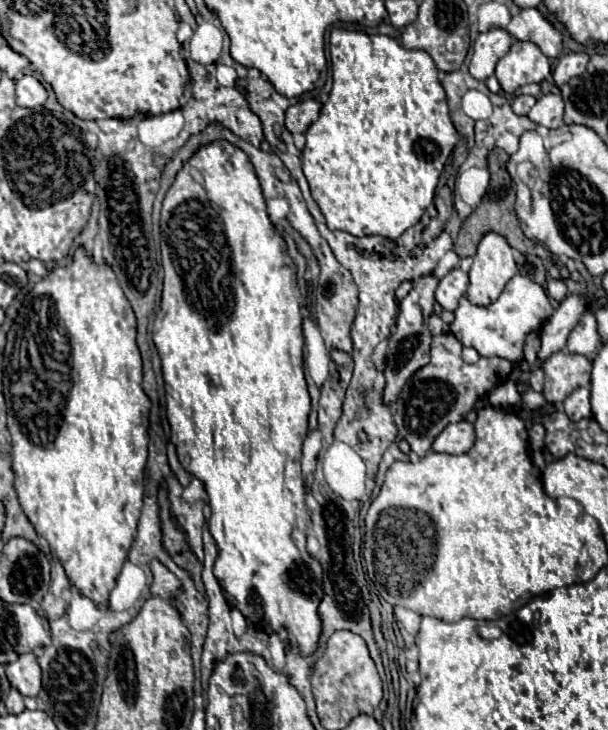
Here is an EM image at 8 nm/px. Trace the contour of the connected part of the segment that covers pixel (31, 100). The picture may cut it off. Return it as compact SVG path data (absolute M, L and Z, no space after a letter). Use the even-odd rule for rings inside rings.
M24 75L16 81L16 103L20 107L40 107L46 103L46 99L46 89L36 77Z

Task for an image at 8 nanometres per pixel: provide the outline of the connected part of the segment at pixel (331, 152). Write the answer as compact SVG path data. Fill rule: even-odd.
M332 29L330 61L334 77L330 99L322 105L318 121L308 127L306 147L302 151L302 169L312 197L330 229L356 237L382 235L396 239L408 227L416 225L434 201L438 177L460 139L450 121L446 93L438 81L436 65L428 53L404 49L388 35L366 35L348 29Z

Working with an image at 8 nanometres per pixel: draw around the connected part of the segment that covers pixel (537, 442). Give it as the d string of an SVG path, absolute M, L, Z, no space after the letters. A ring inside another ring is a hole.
M534 423L528 431L528 437L530 437L530 445L532 449L542 449L544 447L544 427L540 423Z

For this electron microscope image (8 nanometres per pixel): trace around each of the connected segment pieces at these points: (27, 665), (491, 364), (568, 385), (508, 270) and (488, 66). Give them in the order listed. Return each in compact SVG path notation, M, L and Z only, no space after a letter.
M32 653L20 655L18 661L6 665L6 677L10 679L12 687L16 687L24 697L36 697L40 691L40 665Z
M436 335L432 339L430 363L416 371L412 379L406 381L398 401L396 401L396 427L400 435L408 441L418 457L432 453L434 439L442 433L448 423L462 421L468 411L472 411L476 399L486 397L496 385L508 381L514 363L502 357L480 357L478 363L468 365L462 359L462 343L452 335Z
M558 351L542 365L546 383L544 395L548 403L560 405L574 389L590 385L592 361L578 353Z
M498 233L484 235L470 269L468 299L474 305L490 305L504 291L516 271L518 269L508 241Z
M490 29L480 33L474 41L474 55L470 61L470 73L478 81L486 81L494 75L496 63L508 53L512 45L512 37L506 29Z

